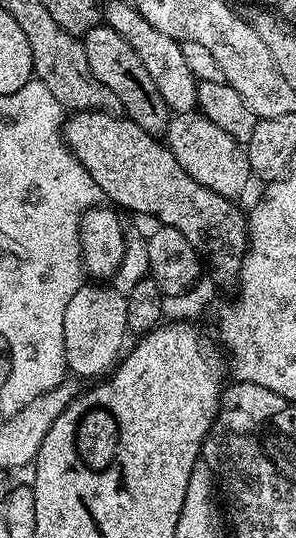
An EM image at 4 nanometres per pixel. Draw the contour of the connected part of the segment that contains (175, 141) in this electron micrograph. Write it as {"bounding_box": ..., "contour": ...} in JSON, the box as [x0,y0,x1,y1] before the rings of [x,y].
{"bounding_box":[165,112,253,200],"contour":[[[198,112],[175,114],[167,124],[165,145],[173,152],[177,164],[181,164],[181,168],[185,168],[185,172],[189,172],[189,176],[193,176],[193,180],[197,184],[205,184],[205,188],[209,188],[221,196],[232,200],[238,199],[237,196],[246,188],[247,181],[252,181],[253,175],[246,149],[237,140],[233,140],[233,136],[229,136],[229,132],[217,128],[217,124],[213,124],[213,120],[209,120],[203,114]]]}

